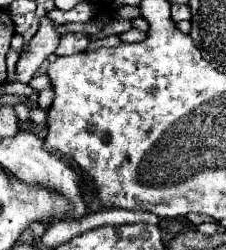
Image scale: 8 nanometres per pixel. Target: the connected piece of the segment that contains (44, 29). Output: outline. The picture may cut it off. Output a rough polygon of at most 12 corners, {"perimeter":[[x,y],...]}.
{"perimeter":[[44,17],[16,63],[16,81],[28,83],[54,53],[60,35]]}

